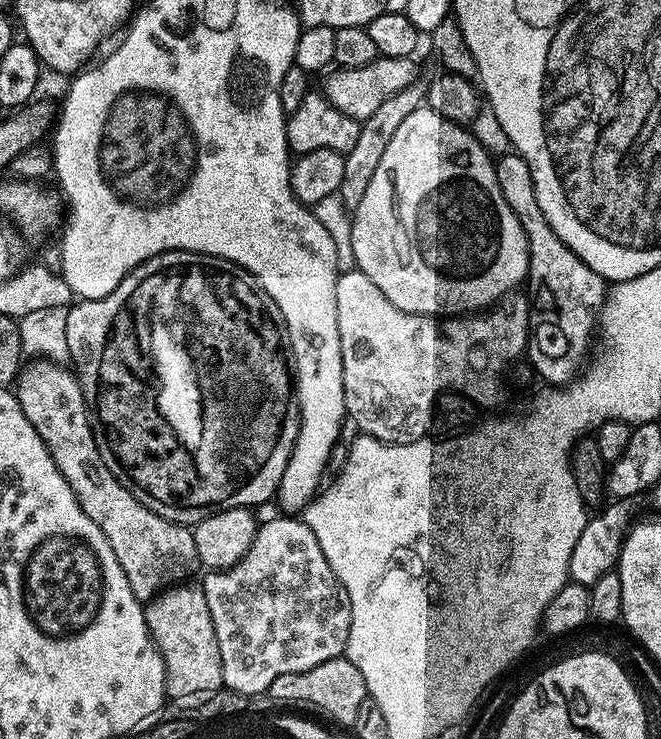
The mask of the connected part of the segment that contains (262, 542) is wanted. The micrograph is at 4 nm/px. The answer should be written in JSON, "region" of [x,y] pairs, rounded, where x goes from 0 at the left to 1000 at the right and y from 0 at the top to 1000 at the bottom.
{"region":[[[421,696],[408,706],[393,709],[387,717],[387,727],[372,744],[372,750],[362,760],[346,769],[315,771],[307,775],[306,794],[312,804],[312,820],[318,820],[318,836],[324,842],[324,858],[330,858],[330,885],[336,885],[336,917],[343,935],[362,938],[366,942],[392,943],[404,938],[408,923],[422,917],[425,912],[451,912],[457,907],[469,907],[487,896],[499,896],[507,888],[520,888],[526,874],[530,858],[530,809],[511,788],[505,771],[499,771],[499,760],[493,760],[493,750],[487,750],[487,739],[481,739],[481,728],[475,728],[475,717],[463,712],[458,702],[442,696]]]}

